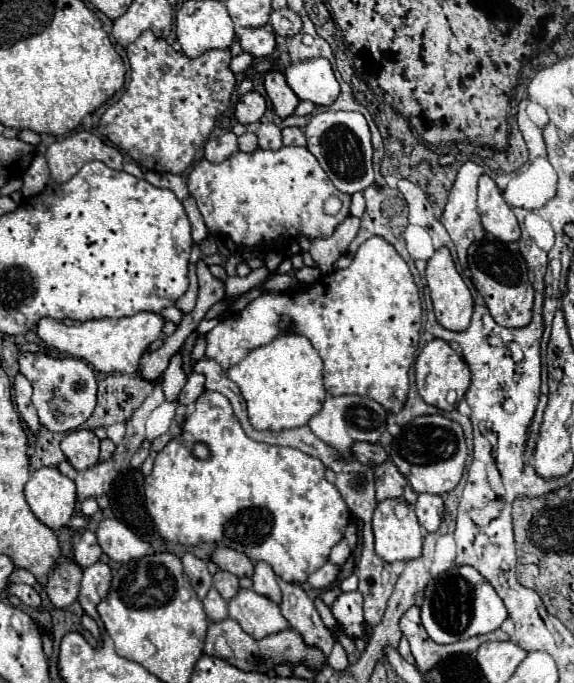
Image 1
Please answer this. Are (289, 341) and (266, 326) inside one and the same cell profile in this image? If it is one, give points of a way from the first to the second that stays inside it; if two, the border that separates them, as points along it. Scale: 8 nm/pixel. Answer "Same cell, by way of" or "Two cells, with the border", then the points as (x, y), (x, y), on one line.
Two cells, with the border (252, 350), (272, 342), (280, 334), (280, 327), (278, 325), (284, 315), (291, 317), (292, 331), (301, 333), (309, 338), (311, 344), (316, 349)

